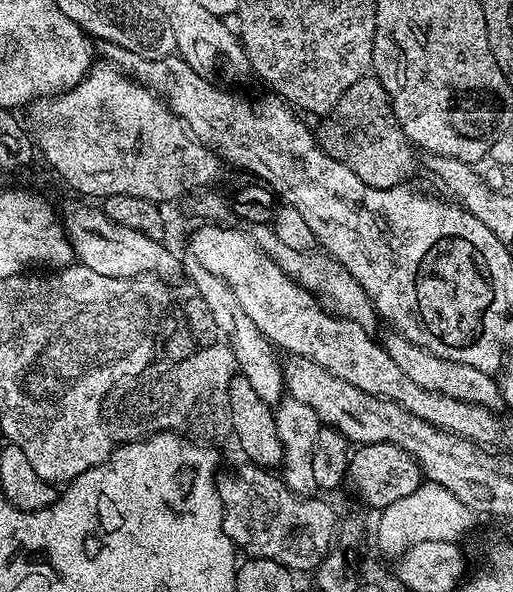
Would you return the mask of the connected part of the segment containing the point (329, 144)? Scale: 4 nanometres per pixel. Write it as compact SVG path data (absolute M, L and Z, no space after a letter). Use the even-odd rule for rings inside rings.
M369 73L363 75L334 105L334 109L328 112L327 116L319 120L320 128L315 128L314 134L316 142L327 153L332 155L334 161L342 161L346 169L358 173L366 185L374 189L390 189L391 187L401 186L412 175L412 170L416 167L417 148L404 136L404 131L400 128L400 123L392 111L392 102L386 93L383 85L376 80L375 74Z

